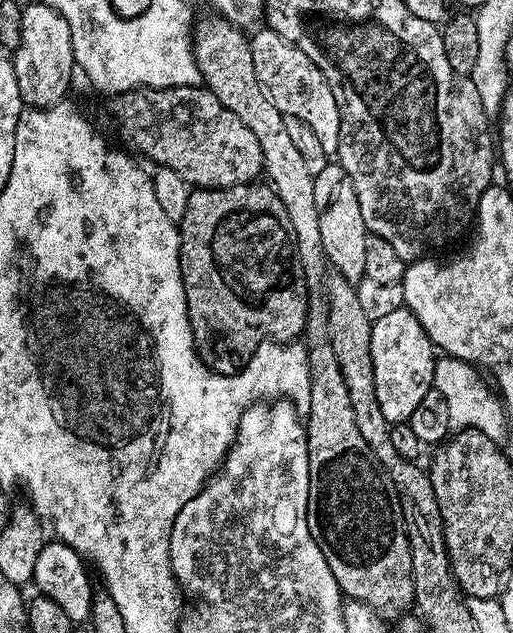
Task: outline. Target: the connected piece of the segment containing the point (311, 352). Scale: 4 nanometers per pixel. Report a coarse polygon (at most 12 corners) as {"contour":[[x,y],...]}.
{"contour":[[197,19],[196,64],[260,140],[310,295],[308,532],[347,599],[414,600],[402,509],[328,334],[314,176],[250,38]]}

